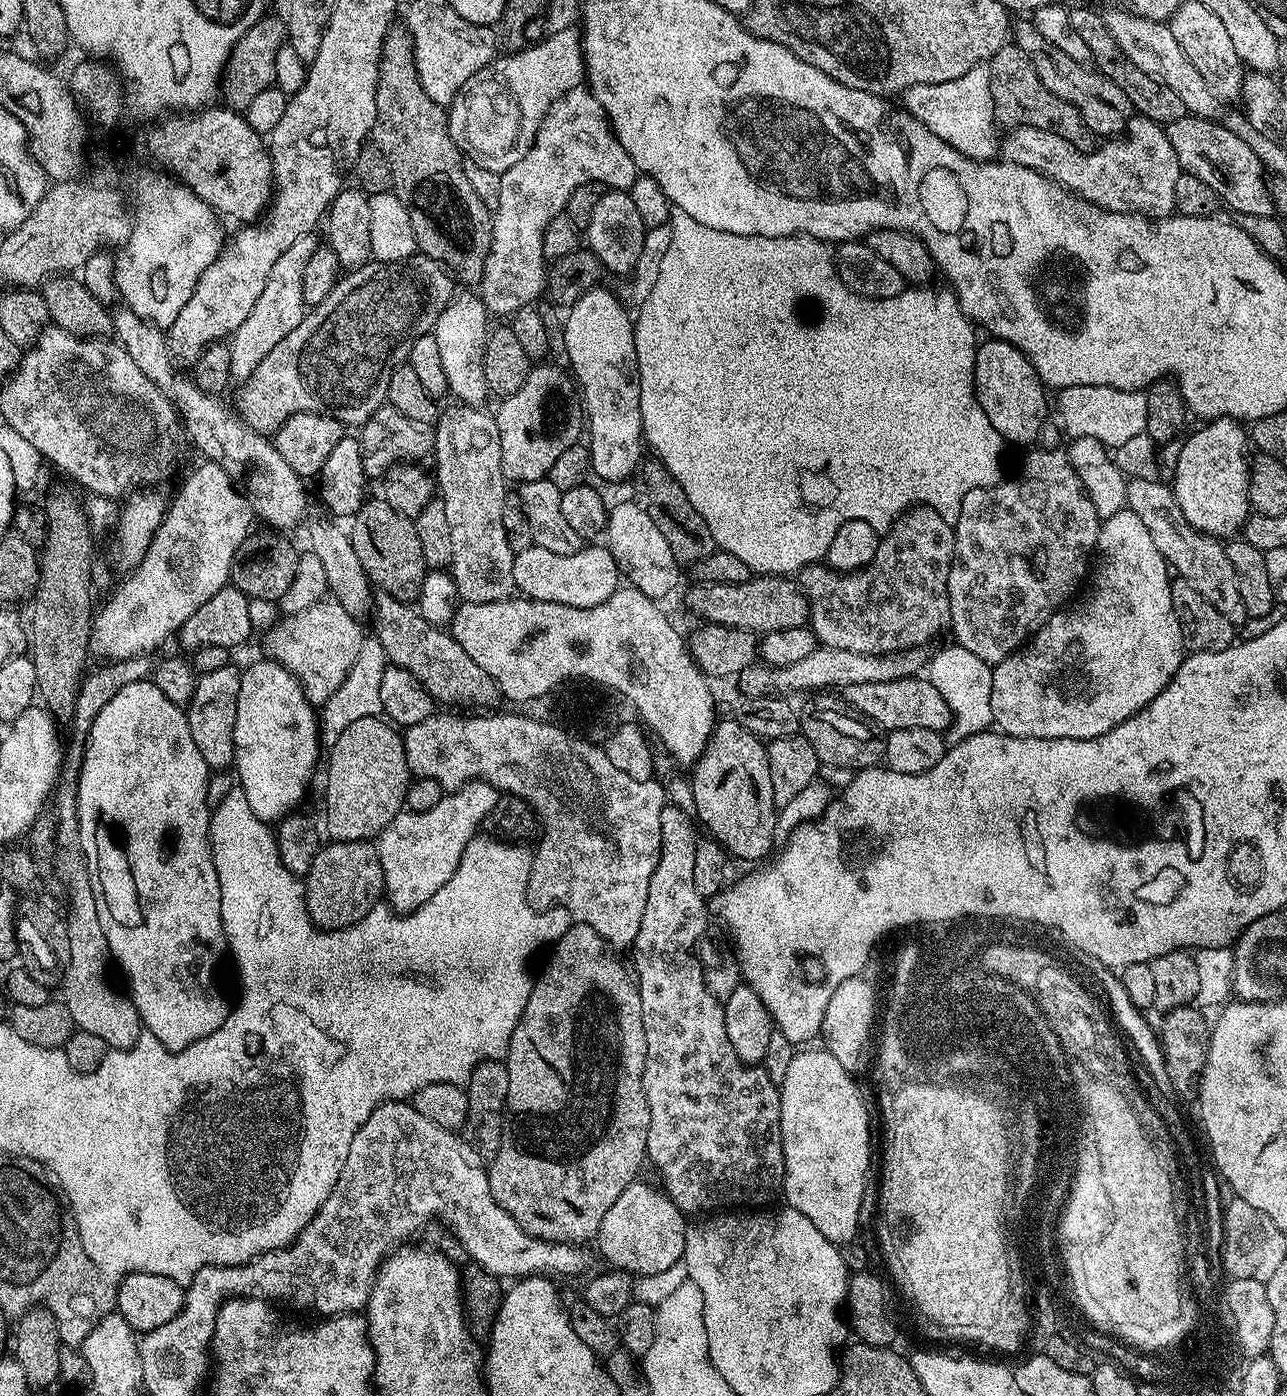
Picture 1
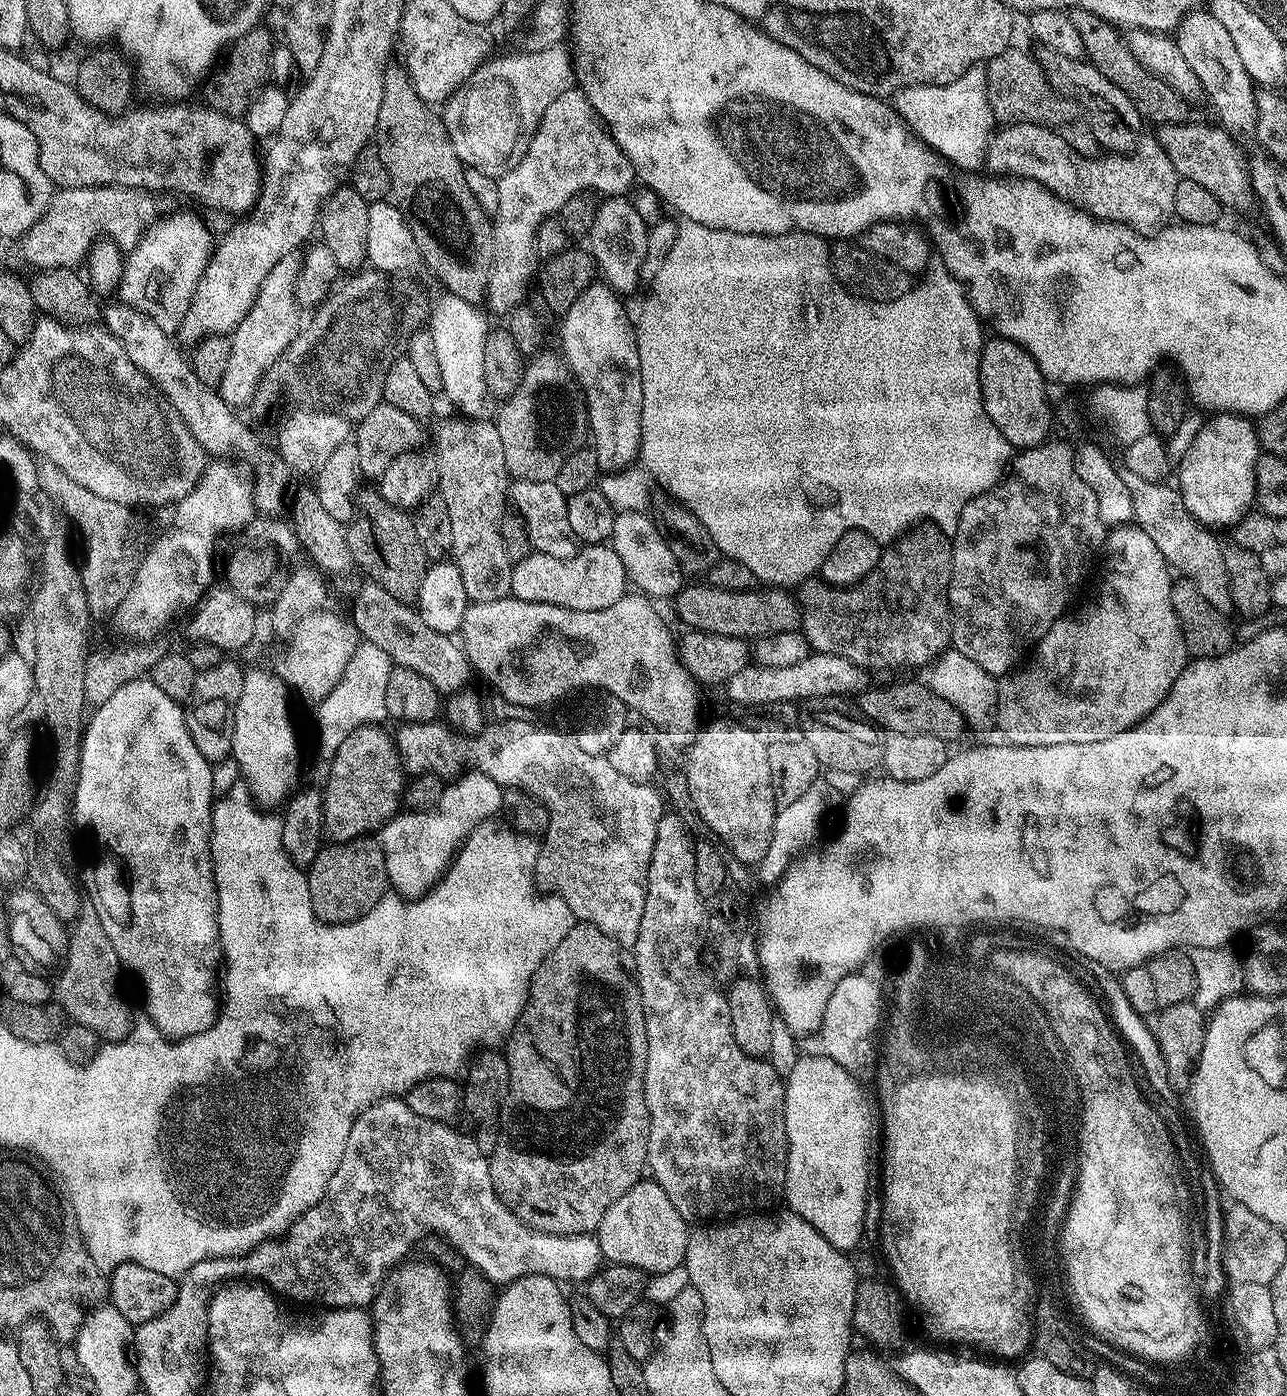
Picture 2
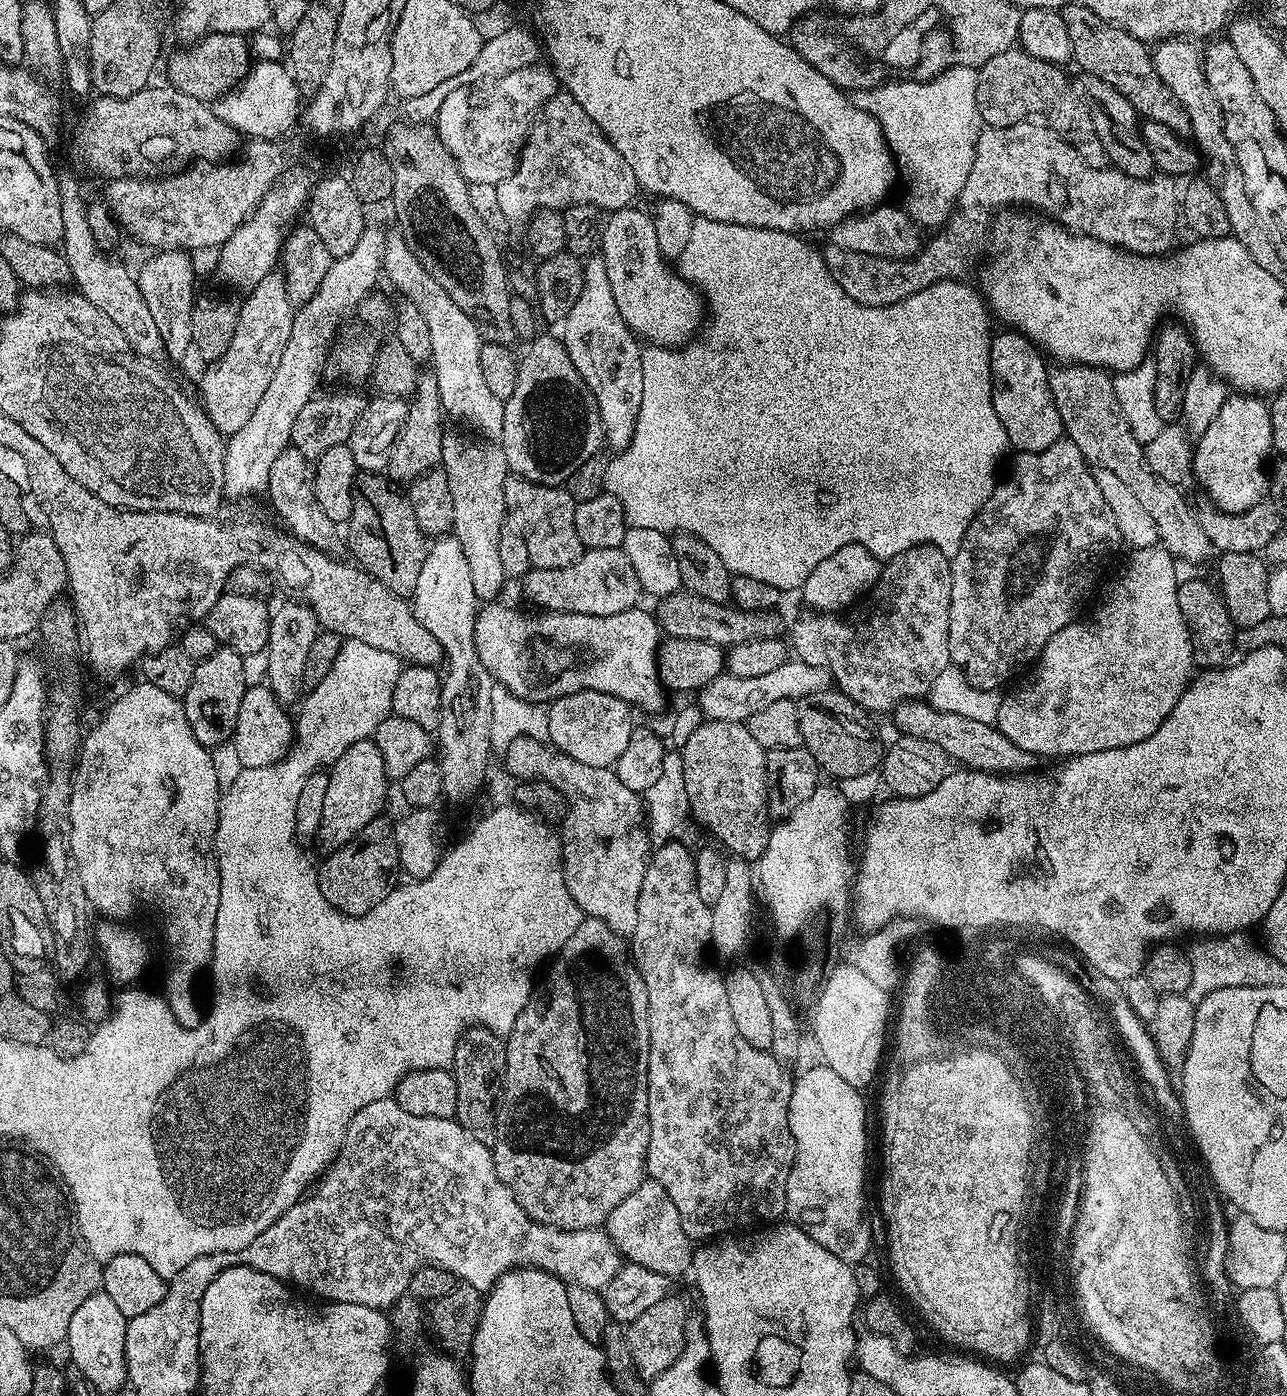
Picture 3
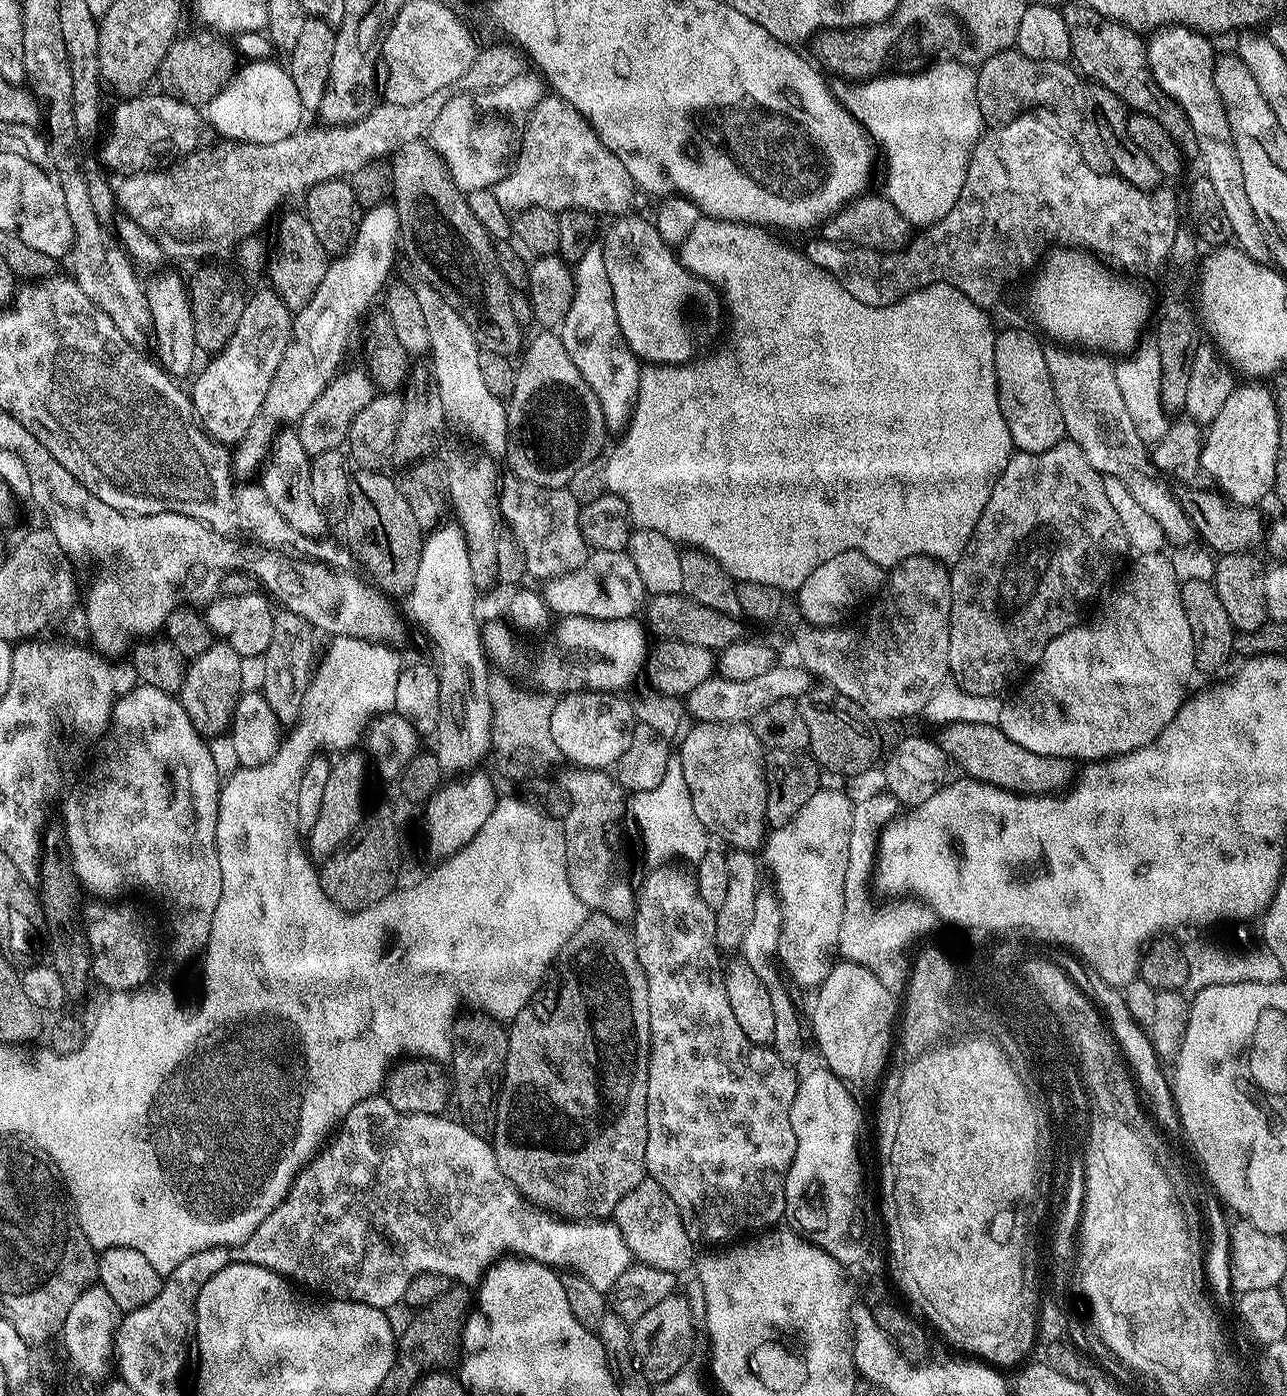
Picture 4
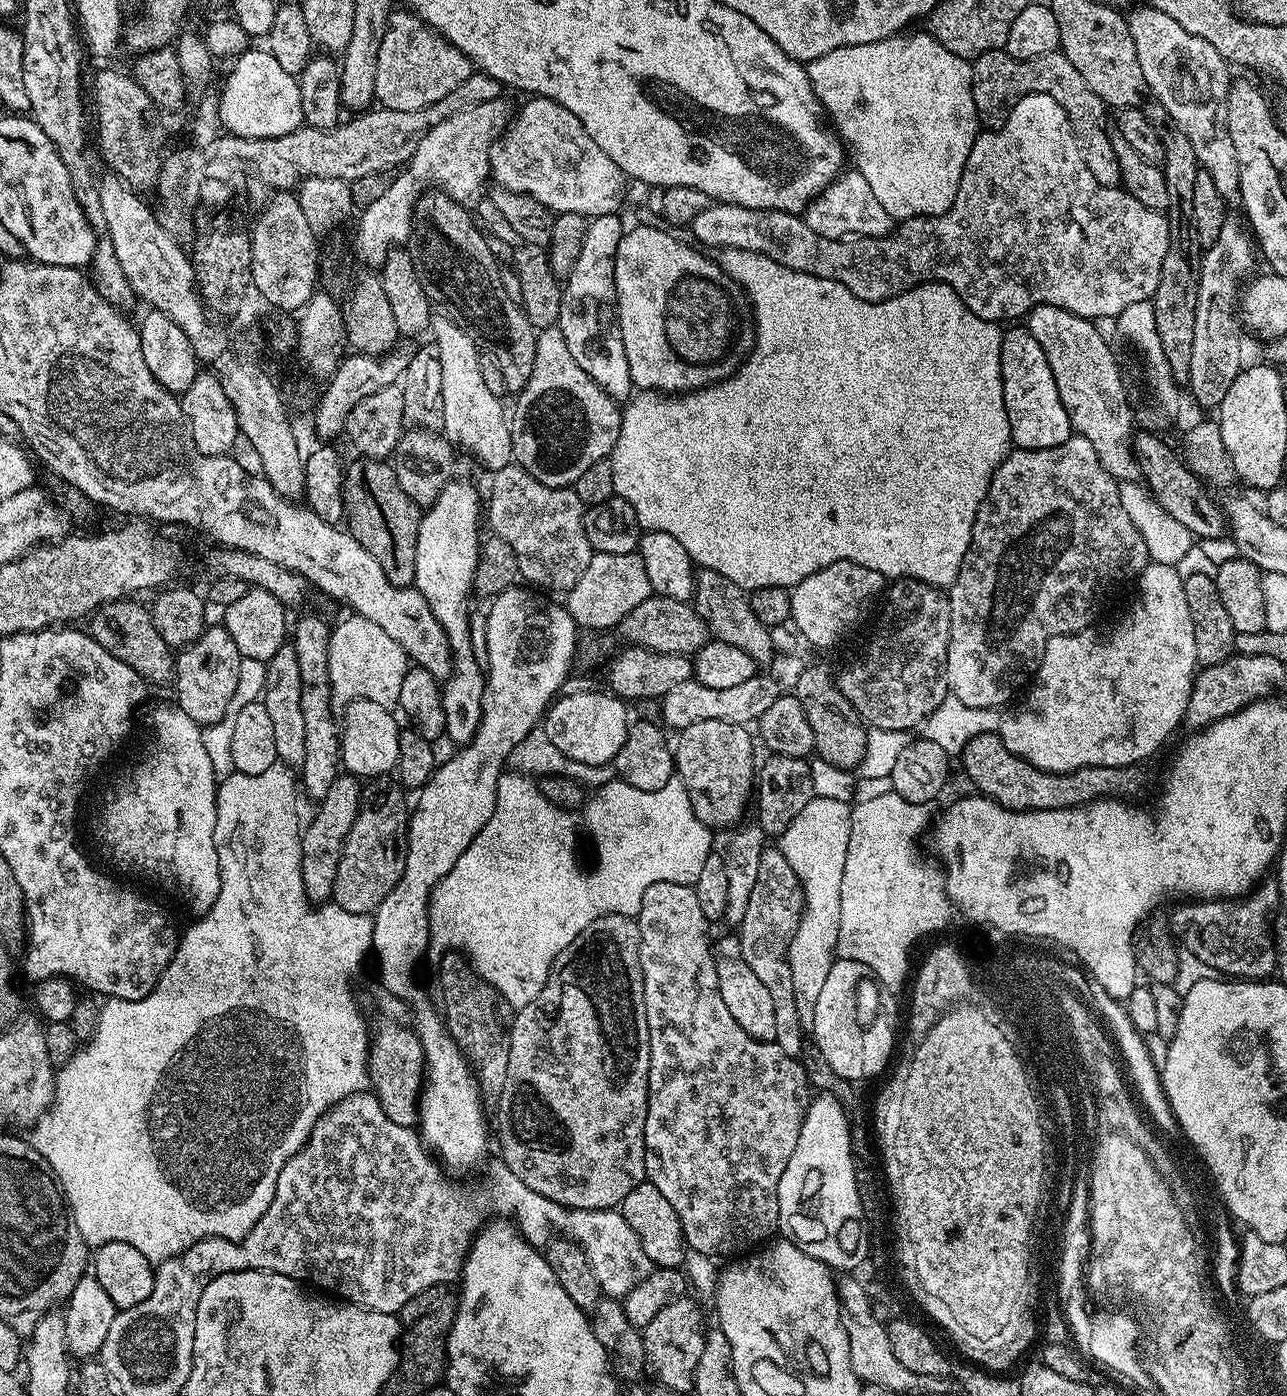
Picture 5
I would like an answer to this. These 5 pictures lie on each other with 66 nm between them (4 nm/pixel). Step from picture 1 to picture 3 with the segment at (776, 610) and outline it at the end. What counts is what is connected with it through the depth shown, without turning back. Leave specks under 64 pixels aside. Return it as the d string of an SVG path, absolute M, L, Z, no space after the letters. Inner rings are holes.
M678 591L663 597L654 608L654 615L665 637L694 638L698 642L714 642L727 650L733 644L741 644L757 636L779 637L780 620L775 611L747 612L731 603L710 602L710 598L698 598L689 592Z

